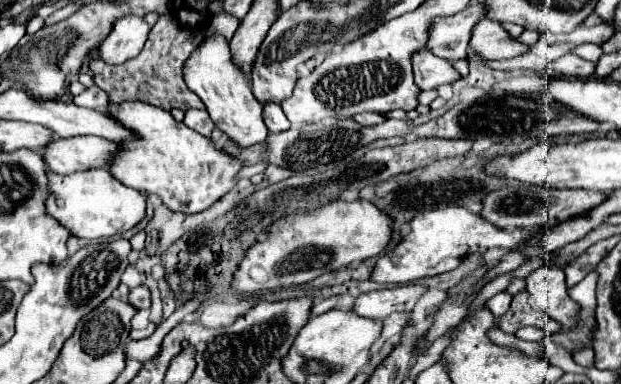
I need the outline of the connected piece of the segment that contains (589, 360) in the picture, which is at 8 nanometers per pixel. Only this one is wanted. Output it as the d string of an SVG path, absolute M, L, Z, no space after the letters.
M591 346L577 350L573 354L573 359L584 367L592 367L594 364L594 351Z

